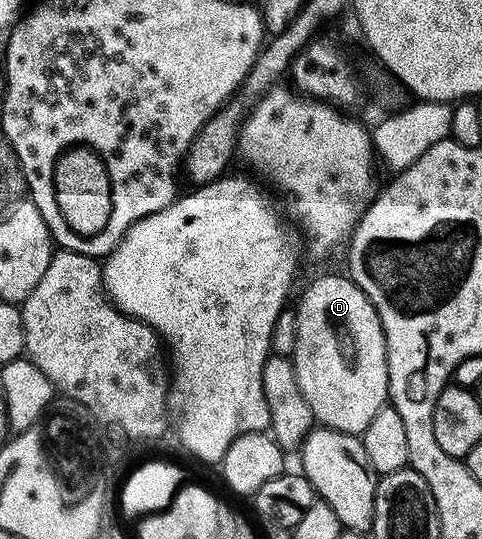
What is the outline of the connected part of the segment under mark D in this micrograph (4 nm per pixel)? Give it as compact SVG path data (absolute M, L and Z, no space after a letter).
M325 275L302 293L301 304L295 307L297 347L291 358L297 370L297 384L299 389L303 389L303 397L307 397L307 405L311 405L314 420L320 426L360 436L367 425L371 425L371 417L375 417L375 413L386 406L389 398L385 330L371 301L352 279L341 275Z

